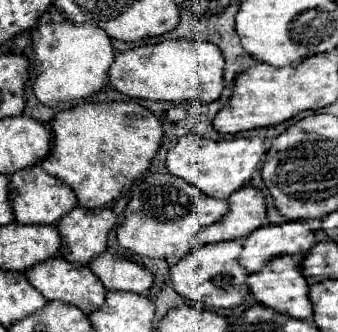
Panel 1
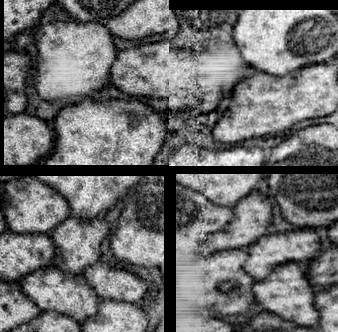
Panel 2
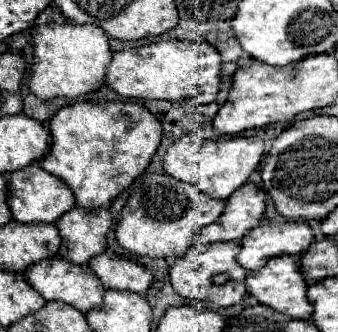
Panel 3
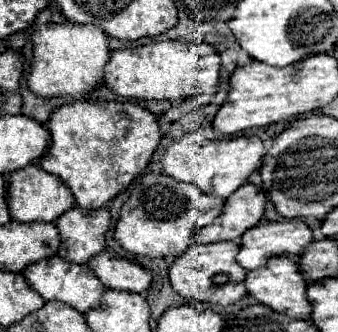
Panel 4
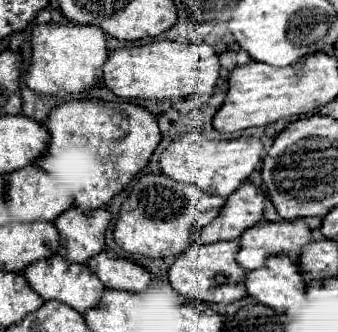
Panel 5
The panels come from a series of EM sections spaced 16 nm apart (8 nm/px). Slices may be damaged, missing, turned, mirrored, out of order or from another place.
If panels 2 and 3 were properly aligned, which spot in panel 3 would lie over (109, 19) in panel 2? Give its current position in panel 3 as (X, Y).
(106, 21)

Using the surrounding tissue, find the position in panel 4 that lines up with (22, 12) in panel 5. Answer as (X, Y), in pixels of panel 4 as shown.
(22, 12)

